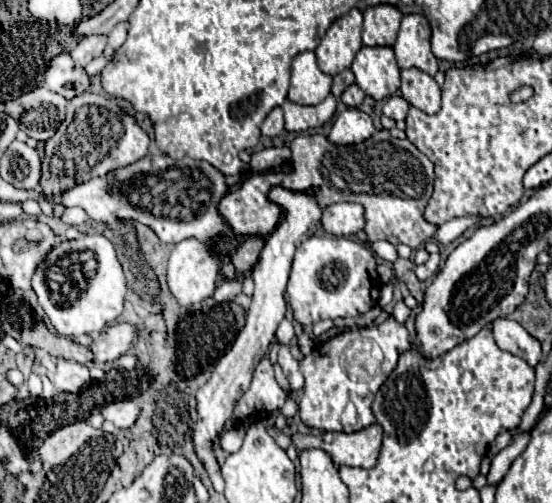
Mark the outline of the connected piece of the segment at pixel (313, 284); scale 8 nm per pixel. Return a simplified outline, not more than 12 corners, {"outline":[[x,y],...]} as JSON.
{"outline":[[306,239],[286,289],[294,319],[358,317],[382,287],[354,239]]}

